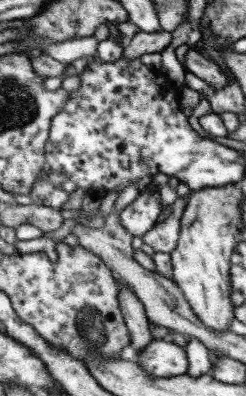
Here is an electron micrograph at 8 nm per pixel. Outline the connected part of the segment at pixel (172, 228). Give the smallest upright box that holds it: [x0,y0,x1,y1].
[143,189,194,253]

